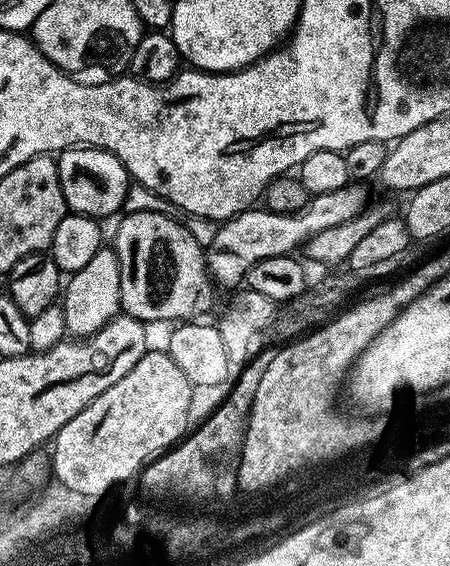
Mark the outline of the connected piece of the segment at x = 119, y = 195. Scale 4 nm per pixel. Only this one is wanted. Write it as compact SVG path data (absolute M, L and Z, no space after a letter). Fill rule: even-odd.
M87 146L65 148L59 153L56 165L62 182L65 205L73 213L93 218L112 215L115 217L123 209L130 187L130 177L124 169L124 163L112 152L106 151L105 148Z

